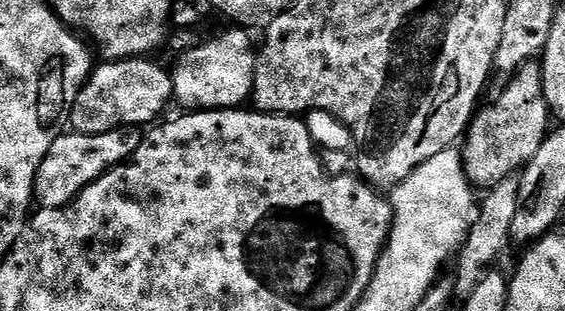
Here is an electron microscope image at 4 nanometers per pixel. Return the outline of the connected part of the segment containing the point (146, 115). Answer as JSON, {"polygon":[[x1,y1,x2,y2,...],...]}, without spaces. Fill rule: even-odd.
{"polygon":[[145,59,117,61,105,71,101,79,101,92,89,103,85,111,86,135,106,135,122,129,141,129,153,123,175,99,173,77,157,63]]}

